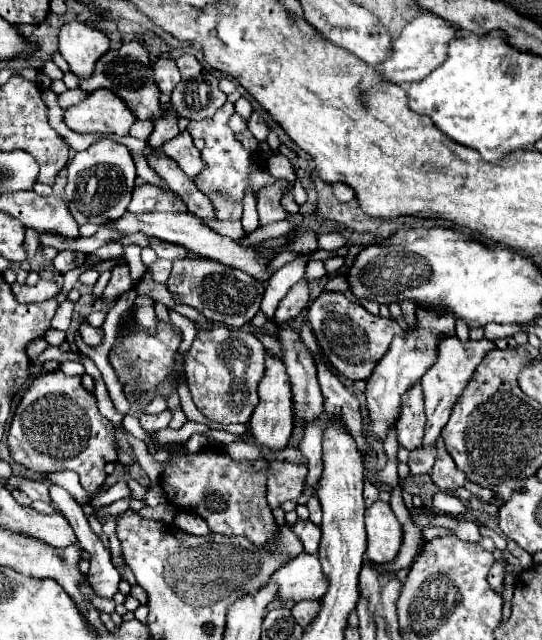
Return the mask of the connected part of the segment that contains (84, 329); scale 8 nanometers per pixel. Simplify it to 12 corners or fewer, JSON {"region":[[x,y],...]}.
{"region":[[87,321],[79,325],[79,333],[87,345],[97,347],[103,329],[91,327]]}

